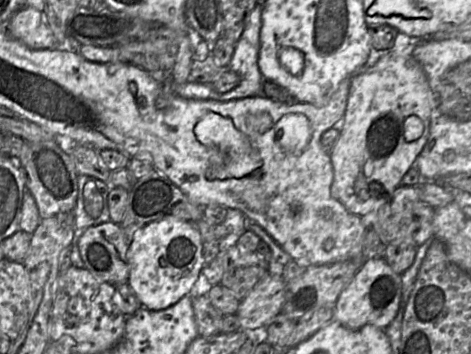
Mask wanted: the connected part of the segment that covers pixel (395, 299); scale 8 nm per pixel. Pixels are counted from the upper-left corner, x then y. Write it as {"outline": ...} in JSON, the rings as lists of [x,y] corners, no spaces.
{"outline":[[[384,257],[370,258],[339,294],[334,304],[333,319],[353,330],[366,324],[385,330],[398,311],[401,289],[401,275],[389,266]]]}

